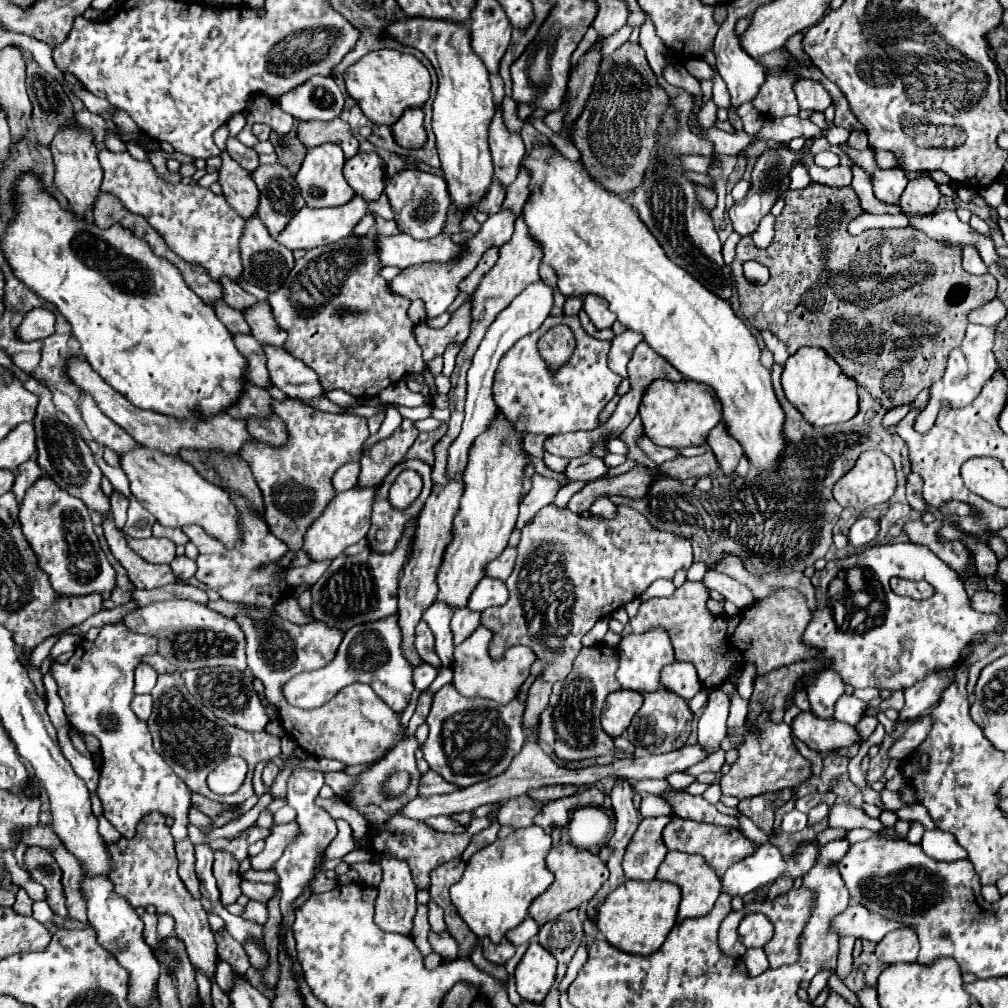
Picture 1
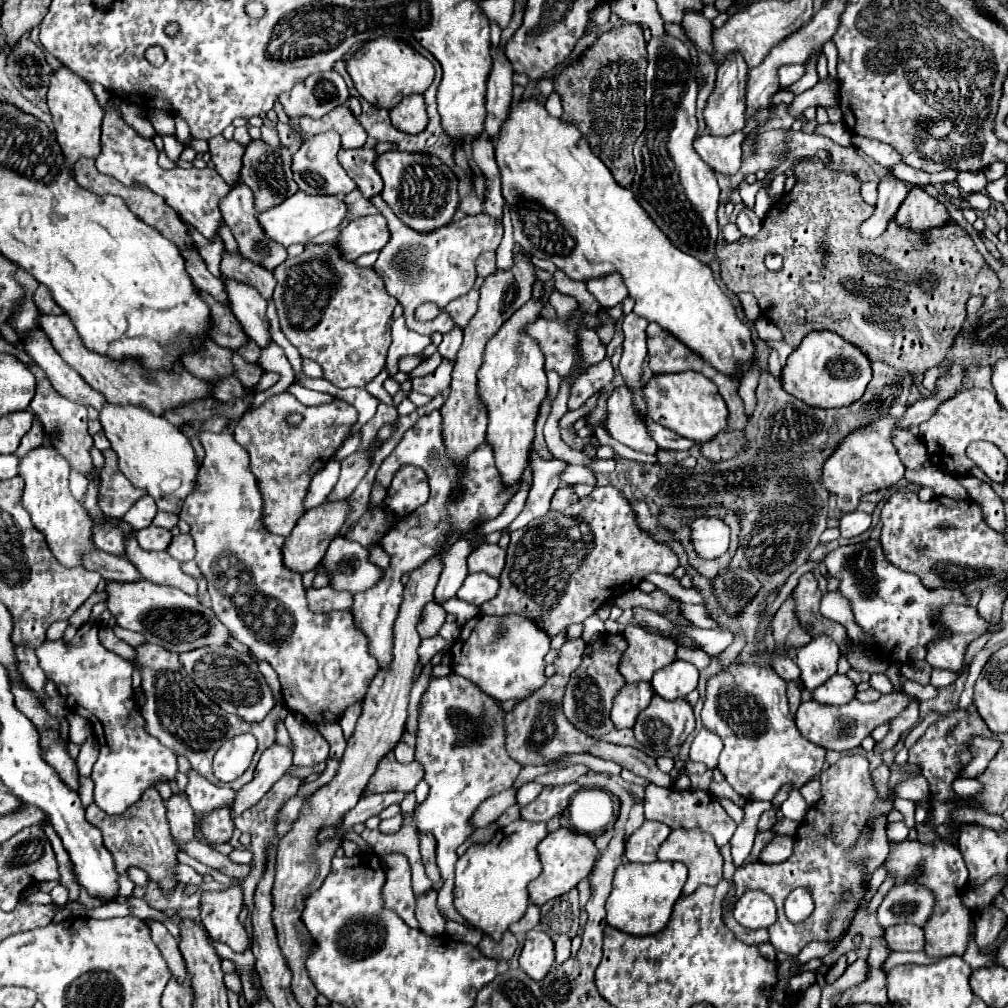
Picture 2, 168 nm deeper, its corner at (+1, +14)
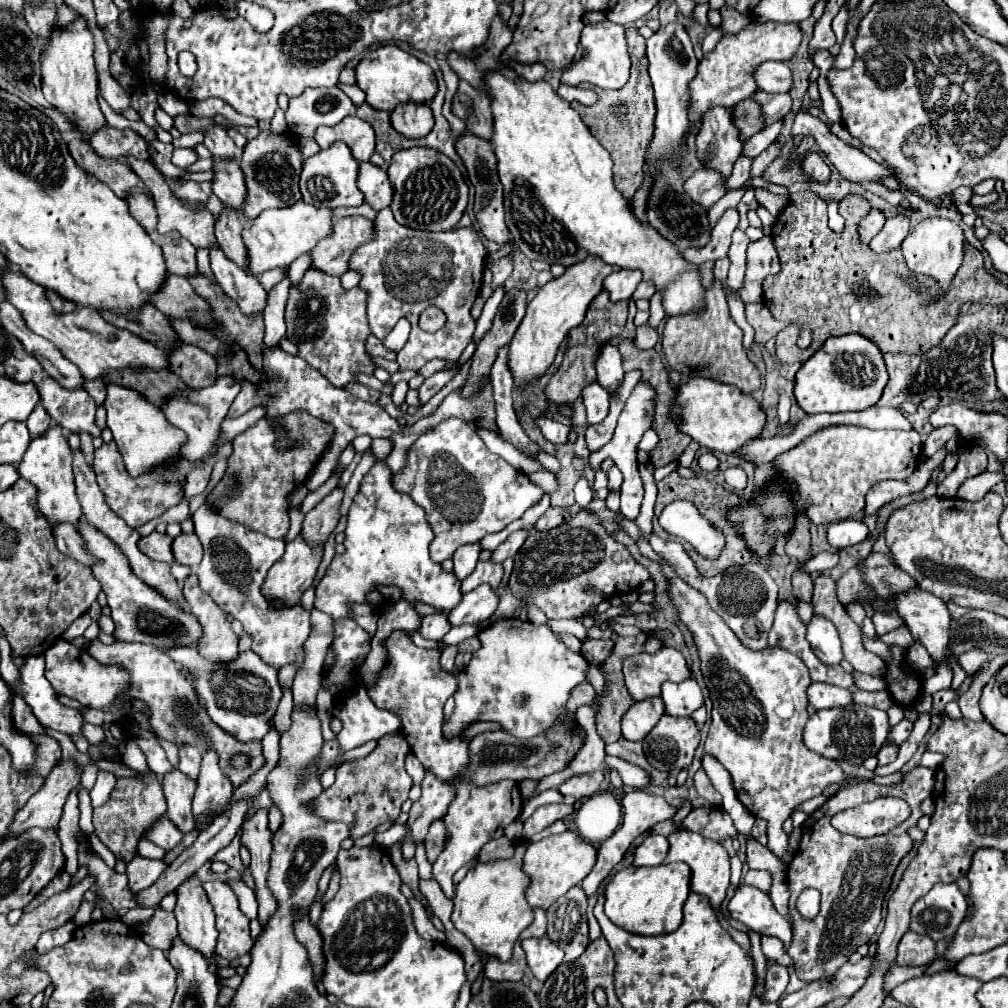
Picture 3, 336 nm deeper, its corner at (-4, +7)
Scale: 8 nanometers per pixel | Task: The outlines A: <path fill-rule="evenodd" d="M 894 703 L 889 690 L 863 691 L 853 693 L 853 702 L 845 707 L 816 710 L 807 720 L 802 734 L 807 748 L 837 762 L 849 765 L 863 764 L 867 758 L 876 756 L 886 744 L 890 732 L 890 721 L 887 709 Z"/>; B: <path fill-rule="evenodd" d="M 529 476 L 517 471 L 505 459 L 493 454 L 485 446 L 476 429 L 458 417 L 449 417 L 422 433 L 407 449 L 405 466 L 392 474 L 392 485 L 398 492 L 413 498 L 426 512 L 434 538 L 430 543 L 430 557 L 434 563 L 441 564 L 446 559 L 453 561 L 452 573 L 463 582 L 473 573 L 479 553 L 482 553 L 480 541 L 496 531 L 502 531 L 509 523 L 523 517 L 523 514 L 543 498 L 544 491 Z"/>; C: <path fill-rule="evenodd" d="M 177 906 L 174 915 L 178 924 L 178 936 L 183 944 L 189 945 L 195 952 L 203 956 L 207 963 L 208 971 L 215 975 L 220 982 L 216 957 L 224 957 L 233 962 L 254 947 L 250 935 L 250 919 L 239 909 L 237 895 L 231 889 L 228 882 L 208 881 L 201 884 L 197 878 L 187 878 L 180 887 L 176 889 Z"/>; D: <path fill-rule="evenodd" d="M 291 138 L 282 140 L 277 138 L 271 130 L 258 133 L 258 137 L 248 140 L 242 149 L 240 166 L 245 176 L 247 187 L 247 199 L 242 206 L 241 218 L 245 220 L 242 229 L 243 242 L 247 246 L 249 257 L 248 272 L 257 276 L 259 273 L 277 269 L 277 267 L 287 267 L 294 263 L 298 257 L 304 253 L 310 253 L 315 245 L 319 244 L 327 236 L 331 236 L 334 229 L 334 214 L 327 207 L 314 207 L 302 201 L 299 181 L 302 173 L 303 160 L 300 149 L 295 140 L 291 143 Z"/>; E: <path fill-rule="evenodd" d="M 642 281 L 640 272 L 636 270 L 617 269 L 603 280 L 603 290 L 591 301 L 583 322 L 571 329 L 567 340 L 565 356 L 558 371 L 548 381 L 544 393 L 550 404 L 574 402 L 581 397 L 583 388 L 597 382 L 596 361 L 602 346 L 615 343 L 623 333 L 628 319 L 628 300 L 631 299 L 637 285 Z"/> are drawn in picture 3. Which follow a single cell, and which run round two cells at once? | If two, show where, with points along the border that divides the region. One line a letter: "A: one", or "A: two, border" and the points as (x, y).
A: two, border (853, 702), (870, 706), (886, 711)
B: two, border (479, 542), (461, 544), (451, 555), (452, 557)
C: two, border (202, 884), (202, 889), (213, 912), (217, 932), (215, 948), (217, 954)
D: two, border (301, 200), (299, 199), (284, 207), (266, 208), (254, 218), (245, 221)
E: two, border (604, 289), (613, 302), (617, 303), (621, 300), (627, 302)

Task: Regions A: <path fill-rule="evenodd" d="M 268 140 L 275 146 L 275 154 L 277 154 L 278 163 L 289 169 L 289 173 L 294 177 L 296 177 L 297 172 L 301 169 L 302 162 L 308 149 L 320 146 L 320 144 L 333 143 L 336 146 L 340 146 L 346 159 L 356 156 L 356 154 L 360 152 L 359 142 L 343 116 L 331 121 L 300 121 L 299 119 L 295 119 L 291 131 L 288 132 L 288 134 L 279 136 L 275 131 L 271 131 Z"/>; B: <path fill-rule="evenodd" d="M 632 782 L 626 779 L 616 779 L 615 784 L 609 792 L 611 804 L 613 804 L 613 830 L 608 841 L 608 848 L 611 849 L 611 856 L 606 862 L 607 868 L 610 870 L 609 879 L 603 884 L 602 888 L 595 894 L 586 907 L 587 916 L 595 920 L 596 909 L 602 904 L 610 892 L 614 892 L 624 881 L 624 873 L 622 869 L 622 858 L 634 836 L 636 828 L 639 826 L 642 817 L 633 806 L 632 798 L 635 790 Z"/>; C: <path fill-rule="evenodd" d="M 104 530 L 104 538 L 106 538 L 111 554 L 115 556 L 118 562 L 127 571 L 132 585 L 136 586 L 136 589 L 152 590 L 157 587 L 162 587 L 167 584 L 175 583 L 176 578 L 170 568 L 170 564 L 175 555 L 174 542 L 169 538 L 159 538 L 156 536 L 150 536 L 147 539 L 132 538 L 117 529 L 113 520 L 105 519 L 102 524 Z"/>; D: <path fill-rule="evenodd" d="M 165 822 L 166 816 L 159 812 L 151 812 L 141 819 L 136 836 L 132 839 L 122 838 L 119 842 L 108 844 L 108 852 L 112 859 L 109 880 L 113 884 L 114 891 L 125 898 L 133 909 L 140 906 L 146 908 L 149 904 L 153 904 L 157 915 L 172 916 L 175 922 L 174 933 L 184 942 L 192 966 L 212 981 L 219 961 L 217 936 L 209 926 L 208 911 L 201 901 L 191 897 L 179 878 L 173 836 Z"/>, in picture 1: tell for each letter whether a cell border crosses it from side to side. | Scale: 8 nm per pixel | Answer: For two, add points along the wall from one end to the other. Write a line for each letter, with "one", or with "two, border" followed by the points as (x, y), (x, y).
A: two, border (300, 121), (295, 130), (296, 137), (307, 149)
B: one
C: two, border (121, 532), (121, 536), (126, 543), (146, 561), (151, 563), (167, 563), (169, 565)
D: one

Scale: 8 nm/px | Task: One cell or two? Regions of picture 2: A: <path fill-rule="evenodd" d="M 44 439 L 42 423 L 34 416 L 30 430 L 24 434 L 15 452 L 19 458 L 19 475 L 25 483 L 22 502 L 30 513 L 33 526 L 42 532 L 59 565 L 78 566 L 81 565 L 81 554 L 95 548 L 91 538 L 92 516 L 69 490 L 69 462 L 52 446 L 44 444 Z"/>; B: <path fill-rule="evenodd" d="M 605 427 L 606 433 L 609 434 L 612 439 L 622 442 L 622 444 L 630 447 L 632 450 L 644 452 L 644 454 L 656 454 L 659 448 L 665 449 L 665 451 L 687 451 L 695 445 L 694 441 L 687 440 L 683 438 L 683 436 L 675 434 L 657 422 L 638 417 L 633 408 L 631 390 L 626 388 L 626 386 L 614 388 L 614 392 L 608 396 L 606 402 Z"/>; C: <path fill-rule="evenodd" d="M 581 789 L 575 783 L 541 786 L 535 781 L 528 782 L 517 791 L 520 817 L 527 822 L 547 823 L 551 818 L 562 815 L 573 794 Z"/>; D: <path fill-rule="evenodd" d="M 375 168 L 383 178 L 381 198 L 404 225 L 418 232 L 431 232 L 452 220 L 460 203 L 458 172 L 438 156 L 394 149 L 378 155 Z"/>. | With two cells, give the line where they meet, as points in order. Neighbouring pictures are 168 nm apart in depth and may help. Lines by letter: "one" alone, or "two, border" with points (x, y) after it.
A: two, border (44, 444), (34, 447), (19, 458)
B: two, border (647, 420), (646, 430), (659, 447)
C: two, border (545, 786), (532, 801), (520, 809)
D: one

